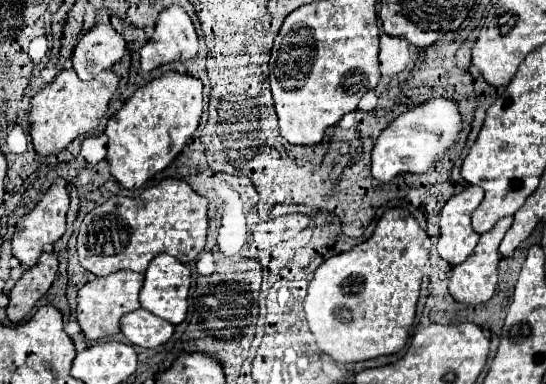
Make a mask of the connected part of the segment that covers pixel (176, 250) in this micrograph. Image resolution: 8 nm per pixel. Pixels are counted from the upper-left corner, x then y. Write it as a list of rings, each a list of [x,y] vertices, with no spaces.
[[[166,178],[160,184],[146,188],[136,198],[112,196],[104,204],[96,206],[92,212],[88,212],[84,216],[84,220],[80,224],[80,232],[78,232],[78,242],[76,242],[78,260],[80,260],[84,270],[88,270],[96,276],[108,276],[116,270],[144,272],[148,268],[150,260],[162,252],[188,264],[202,252],[202,248],[206,244],[206,228],[208,228],[206,210],[208,210],[206,198],[196,194],[190,188],[190,184],[186,180],[180,180],[180,178]]]

